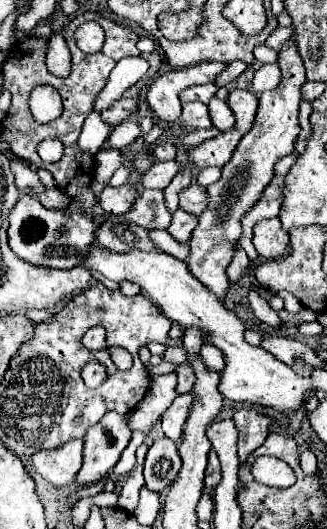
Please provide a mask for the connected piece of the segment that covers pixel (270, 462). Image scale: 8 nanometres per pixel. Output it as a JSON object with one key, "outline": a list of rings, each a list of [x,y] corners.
{"outline":[[[259,457],[252,465],[251,473],[257,482],[274,488],[288,488],[296,482],[292,468],[275,457]]]}

